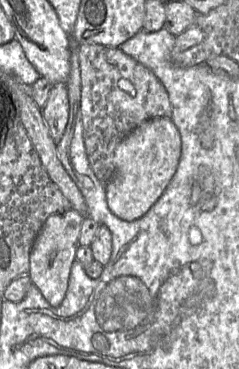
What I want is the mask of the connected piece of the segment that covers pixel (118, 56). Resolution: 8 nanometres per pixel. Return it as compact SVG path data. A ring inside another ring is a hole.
M80 44L81 114L83 136L90 166L107 184L114 175L113 155L118 143L142 122L172 116L172 106L164 85L147 67L119 47Z

